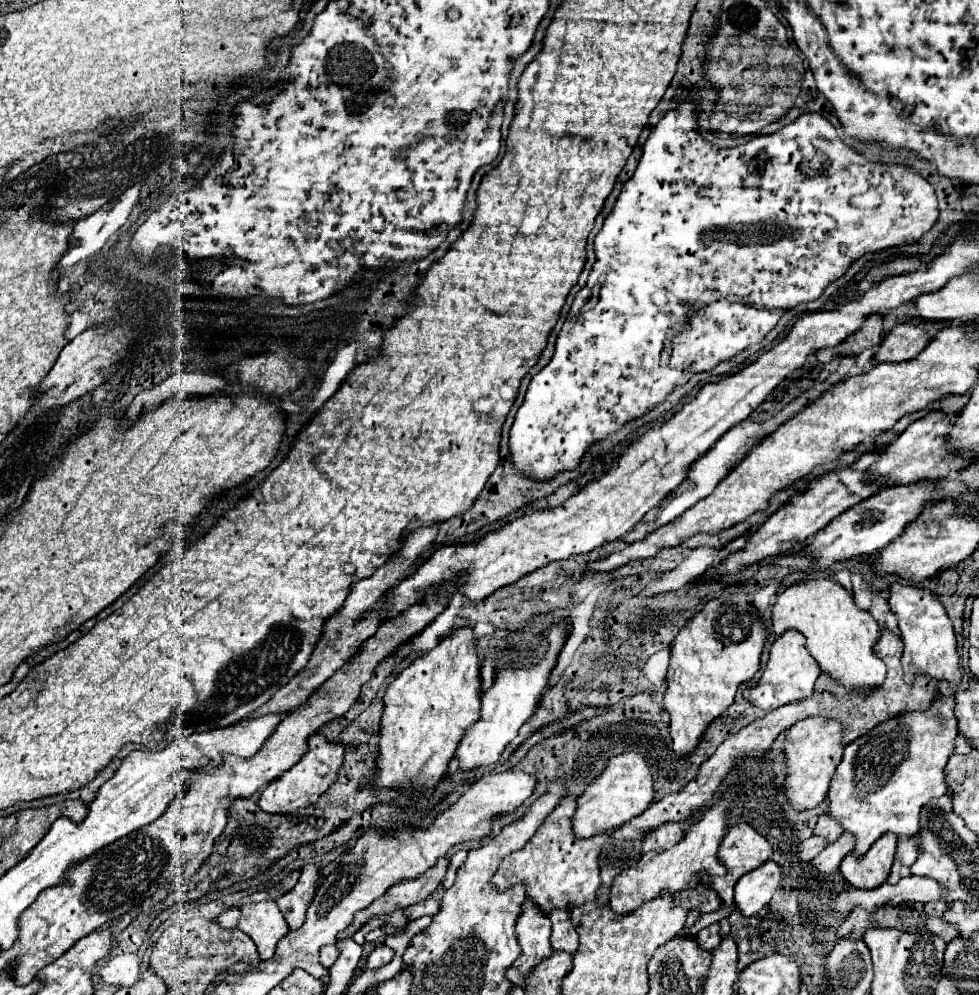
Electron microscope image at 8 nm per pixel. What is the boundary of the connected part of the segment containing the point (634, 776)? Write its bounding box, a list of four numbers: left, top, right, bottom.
[571,753,653,839]

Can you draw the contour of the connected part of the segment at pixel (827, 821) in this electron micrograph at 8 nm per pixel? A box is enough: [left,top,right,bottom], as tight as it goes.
[813,813,843,843]

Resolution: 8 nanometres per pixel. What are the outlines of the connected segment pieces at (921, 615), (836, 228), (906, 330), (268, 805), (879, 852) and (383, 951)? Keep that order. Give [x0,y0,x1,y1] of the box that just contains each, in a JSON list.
[[889,585,961,683],[509,97,939,481],[873,323,929,363],[259,733,345,813],[841,835,897,889],[367,945,393,969]]

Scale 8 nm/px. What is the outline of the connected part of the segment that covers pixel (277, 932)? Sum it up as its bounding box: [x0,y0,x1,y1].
[239,899,289,959]

